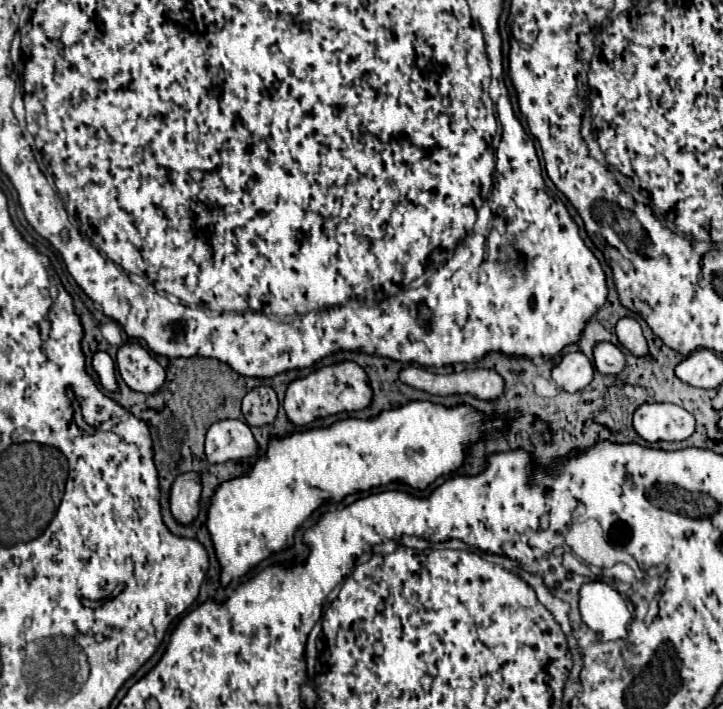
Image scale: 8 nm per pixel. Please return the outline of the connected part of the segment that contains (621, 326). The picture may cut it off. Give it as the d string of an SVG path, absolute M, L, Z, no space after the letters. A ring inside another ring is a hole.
M624 317L618 321L618 341L622 347L626 347L634 357L646 357L648 355L648 341L642 335L642 329L638 321Z

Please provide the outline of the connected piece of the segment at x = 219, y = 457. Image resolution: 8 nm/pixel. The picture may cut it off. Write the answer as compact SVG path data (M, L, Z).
M224 419L208 429L204 453L208 463L226 463L254 457L260 453L260 447L244 421Z

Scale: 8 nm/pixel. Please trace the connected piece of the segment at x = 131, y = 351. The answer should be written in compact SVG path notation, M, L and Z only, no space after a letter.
M138 343L122 345L116 357L116 365L128 387L142 393L158 391L166 377L160 363Z

